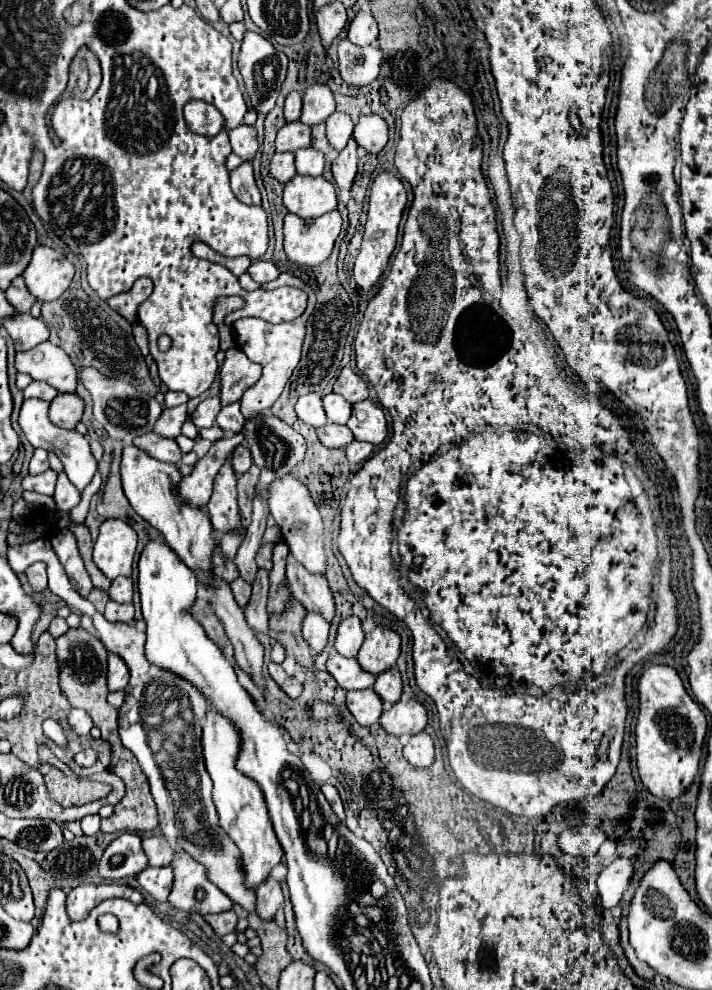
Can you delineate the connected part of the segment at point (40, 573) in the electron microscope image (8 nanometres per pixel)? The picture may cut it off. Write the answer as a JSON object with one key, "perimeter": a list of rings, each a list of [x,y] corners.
{"perimeter":[[[34,563],[34,565],[30,565],[28,571],[26,571],[26,575],[28,575],[30,585],[32,585],[36,591],[46,589],[46,569],[44,569],[44,563]]]}

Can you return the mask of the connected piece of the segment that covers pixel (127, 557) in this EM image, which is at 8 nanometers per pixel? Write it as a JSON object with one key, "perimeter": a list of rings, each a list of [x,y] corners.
{"perimeter":[[[106,519],[100,525],[100,535],[94,543],[94,563],[106,577],[116,579],[120,575],[132,575],[134,551],[136,531],[126,521]]]}

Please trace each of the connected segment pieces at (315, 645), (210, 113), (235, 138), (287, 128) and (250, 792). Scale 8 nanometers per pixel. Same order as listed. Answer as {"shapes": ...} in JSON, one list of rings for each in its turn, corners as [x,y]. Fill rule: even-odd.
{"shapes":[[[[308,611],[302,619],[302,635],[312,651],[322,651],[328,641],[328,621],[320,613]]],[[[190,101],[184,107],[184,117],[188,127],[198,135],[214,137],[218,135],[218,131],[224,129],[224,117],[218,113],[216,107],[204,101]]],[[[238,125],[230,129],[230,143],[232,151],[240,155],[244,161],[252,161],[256,151],[258,151],[258,139],[256,139],[256,129],[250,125]]],[[[300,121],[286,123],[276,135],[276,151],[294,153],[298,149],[310,147],[310,135],[312,135],[312,129],[308,125],[300,123]]],[[[210,705],[206,711],[206,721],[202,725],[202,751],[206,759],[206,771],[214,781],[214,793],[212,793],[214,805],[220,815],[220,825],[224,827],[224,831],[228,831],[232,841],[242,851],[246,885],[254,889],[270,875],[272,867],[282,861],[284,853],[274,833],[260,785],[236,769],[236,757],[240,755],[240,741],[242,739],[236,725]]]]}

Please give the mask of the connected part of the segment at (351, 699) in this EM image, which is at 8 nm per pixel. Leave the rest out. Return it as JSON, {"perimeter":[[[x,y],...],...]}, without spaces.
{"perimeter":[[[374,689],[350,691],[346,697],[346,705],[348,705],[350,713],[354,715],[354,719],[364,727],[378,723],[380,715],[382,715],[382,701],[380,701],[380,697],[376,697]]]}

